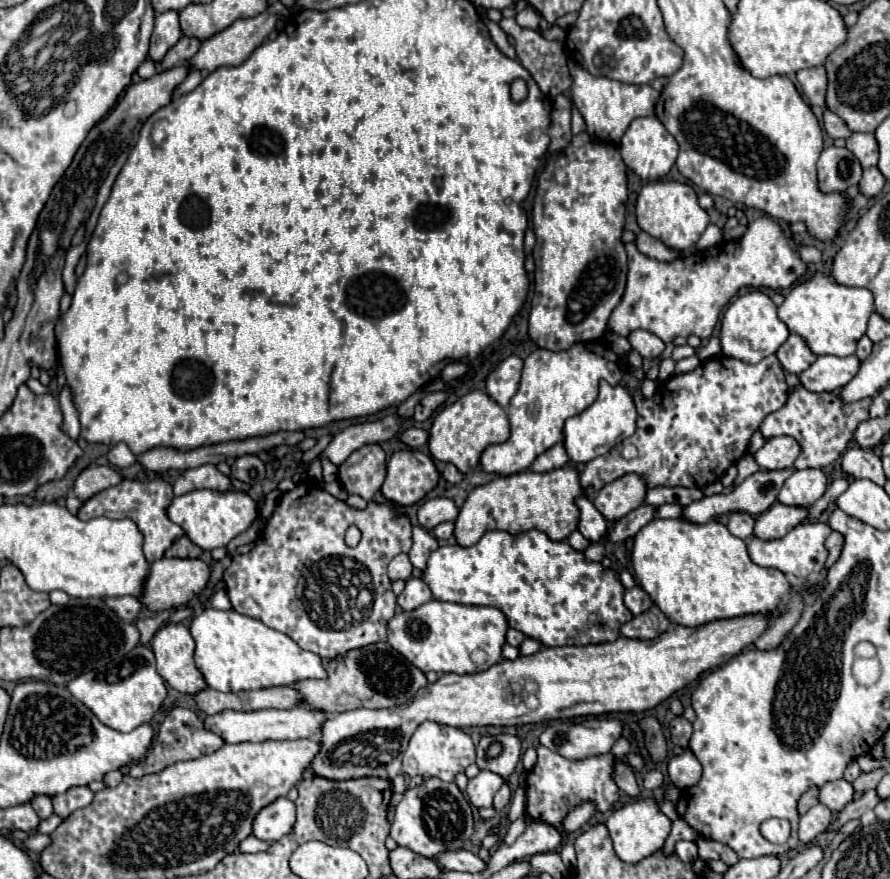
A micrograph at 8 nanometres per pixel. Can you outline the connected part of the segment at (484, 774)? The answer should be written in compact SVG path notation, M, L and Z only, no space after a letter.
M480 770L478 776L470 778L468 780L468 796L470 796L470 802L476 806L476 808L490 808L492 806L492 798L494 794L498 792L498 788L504 784L506 780L502 776L498 776L496 772L490 772L490 770Z

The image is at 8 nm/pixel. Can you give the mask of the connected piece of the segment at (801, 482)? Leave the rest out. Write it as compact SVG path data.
M796 470L782 486L778 494L778 502L786 506L800 506L810 508L824 492L826 492L828 480L822 470Z

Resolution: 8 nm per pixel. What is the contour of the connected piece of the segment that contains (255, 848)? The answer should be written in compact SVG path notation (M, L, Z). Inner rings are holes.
M248 836L248 838L244 838L244 840L238 844L238 850L240 850L240 852L246 852L246 854L256 854L256 852L264 852L268 846L270 846L268 842L260 842L258 838Z

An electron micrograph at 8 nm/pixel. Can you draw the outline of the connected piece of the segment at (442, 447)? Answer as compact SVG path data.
M472 390L458 398L454 404L446 406L430 428L430 454L440 462L452 462L460 472L468 474L470 468L478 466L480 454L490 444L500 444L510 438L510 424L506 410L494 402L486 392Z

